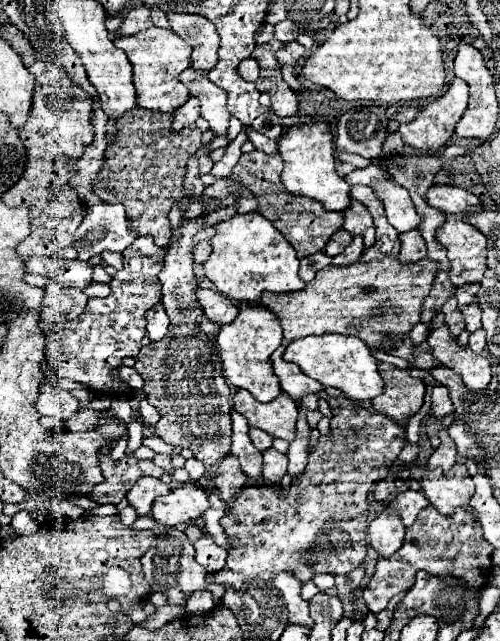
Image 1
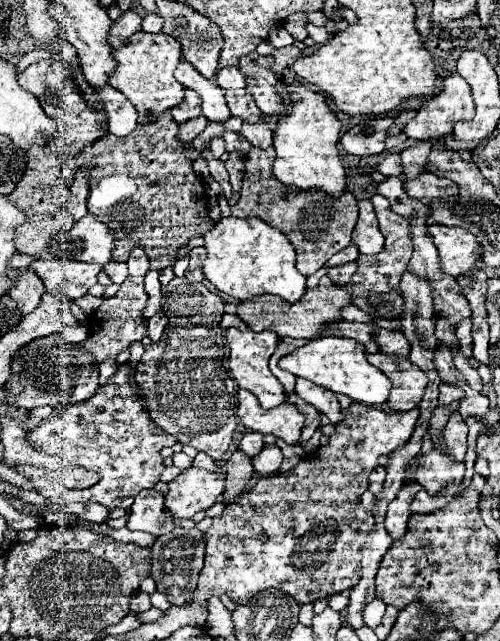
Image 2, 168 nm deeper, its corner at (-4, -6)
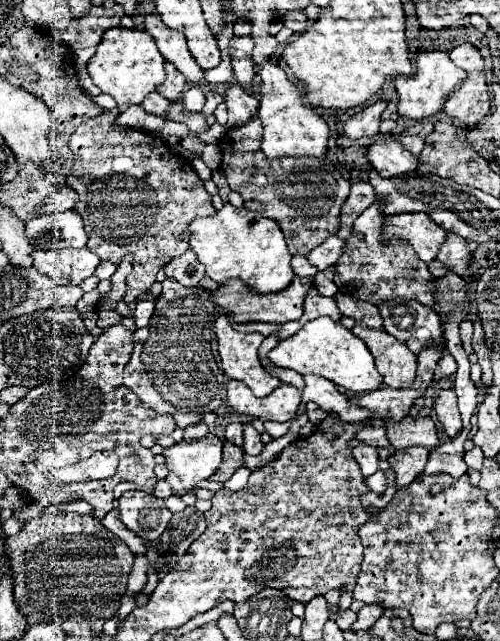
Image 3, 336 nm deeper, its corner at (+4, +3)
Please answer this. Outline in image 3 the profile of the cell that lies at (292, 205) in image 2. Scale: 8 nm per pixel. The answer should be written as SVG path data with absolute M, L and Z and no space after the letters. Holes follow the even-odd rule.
M257 115L241 127L229 127L221 137L221 171L229 187L245 197L245 207L279 223L291 255L309 255L313 247L335 235L339 211L347 199L351 183L337 171L327 157L295 157L295 171L285 171L279 159L267 159L259 147L263 137Z

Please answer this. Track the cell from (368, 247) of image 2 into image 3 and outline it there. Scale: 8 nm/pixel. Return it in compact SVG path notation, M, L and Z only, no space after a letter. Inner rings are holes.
M353 183L351 185L351 193L347 197L347 201L343 203L341 209L341 225L337 231L337 237L347 239L351 233L351 225L353 221L375 201L375 191L371 189L369 183Z

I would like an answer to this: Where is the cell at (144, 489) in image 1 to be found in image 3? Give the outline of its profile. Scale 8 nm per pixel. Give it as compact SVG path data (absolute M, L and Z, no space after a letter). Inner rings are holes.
M125 491L119 497L119 519L123 525L147 541L157 541L165 531L171 511L163 499L143 491Z

